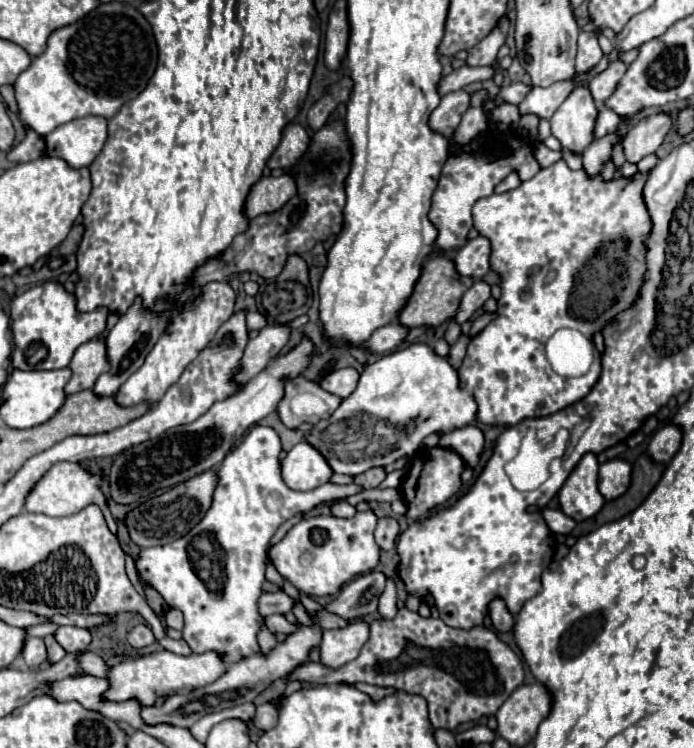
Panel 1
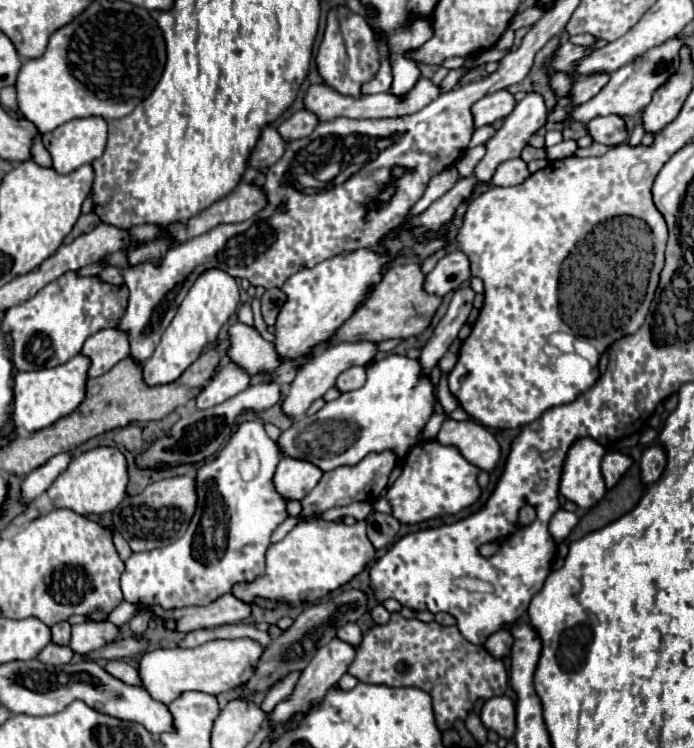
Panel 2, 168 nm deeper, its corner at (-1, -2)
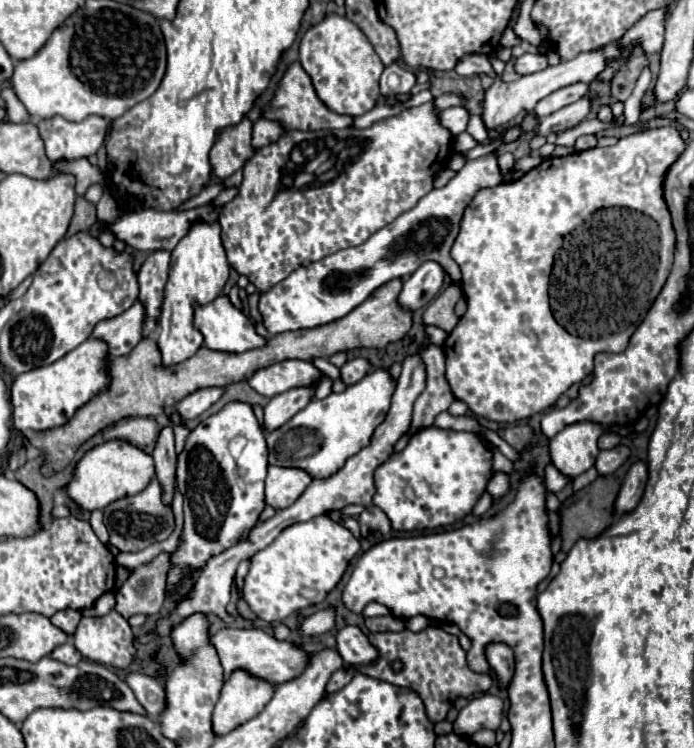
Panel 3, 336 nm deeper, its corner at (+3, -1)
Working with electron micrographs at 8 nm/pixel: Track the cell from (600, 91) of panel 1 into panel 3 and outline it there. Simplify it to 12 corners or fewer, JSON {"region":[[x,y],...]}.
{"region":[[587,83],[567,85],[535,105],[537,117],[579,101],[591,89]]}

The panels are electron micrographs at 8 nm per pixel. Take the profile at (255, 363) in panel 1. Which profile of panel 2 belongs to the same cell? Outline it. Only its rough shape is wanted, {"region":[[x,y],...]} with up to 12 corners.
{"region":[[227,364],[197,396],[207,410],[249,386],[249,374]]}

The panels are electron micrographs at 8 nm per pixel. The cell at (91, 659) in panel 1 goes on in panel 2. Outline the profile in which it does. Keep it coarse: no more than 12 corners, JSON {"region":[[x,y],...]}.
{"region":[[111,660],[105,666],[111,676],[125,684],[143,686],[131,664]]}

